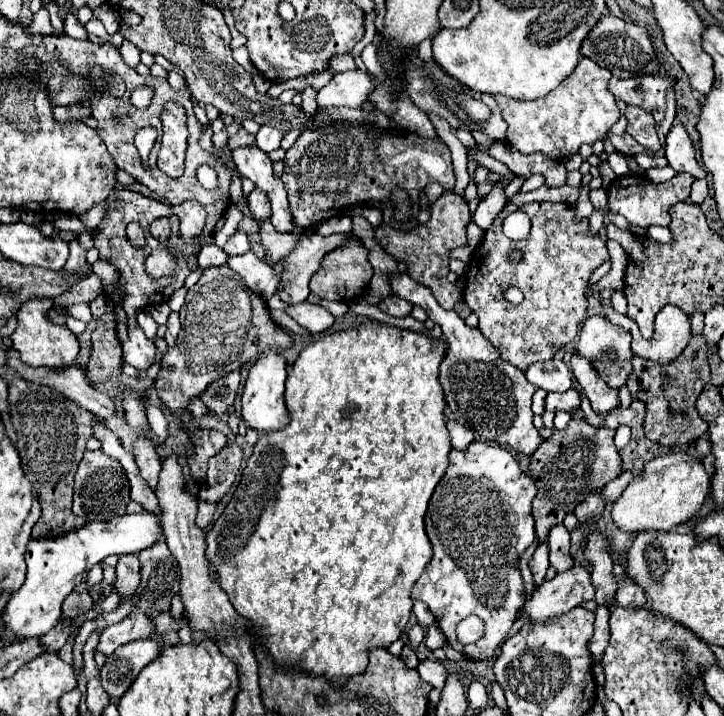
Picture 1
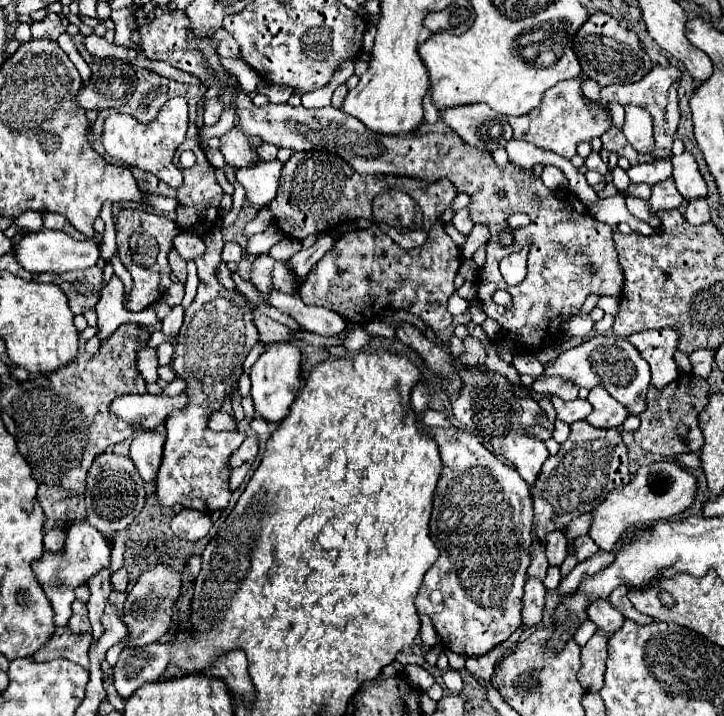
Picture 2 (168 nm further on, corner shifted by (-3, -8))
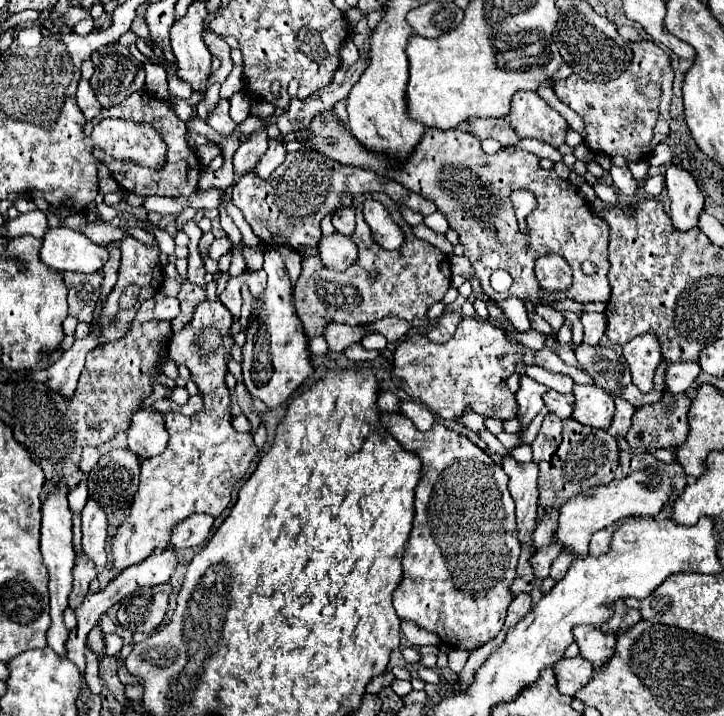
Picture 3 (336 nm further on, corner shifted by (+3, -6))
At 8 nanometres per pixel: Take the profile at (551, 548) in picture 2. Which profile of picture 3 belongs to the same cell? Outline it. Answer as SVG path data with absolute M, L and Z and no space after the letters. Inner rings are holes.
M548 508L548 512L538 520L538 524L532 532L536 548L542 548L542 546L552 542L552 536L556 532L556 520L558 520L558 510L556 508Z

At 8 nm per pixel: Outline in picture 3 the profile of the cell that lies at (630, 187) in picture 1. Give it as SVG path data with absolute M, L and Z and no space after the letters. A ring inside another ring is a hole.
M650 176L646 182L644 182L644 192L650 194L650 196L660 196L660 192L664 190L664 178L662 176Z

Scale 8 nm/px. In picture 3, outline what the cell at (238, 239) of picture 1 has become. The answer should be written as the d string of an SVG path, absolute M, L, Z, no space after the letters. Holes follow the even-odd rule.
M216 238L208 248L208 256L212 260L220 260L220 256L226 252L230 252L230 240L228 238Z

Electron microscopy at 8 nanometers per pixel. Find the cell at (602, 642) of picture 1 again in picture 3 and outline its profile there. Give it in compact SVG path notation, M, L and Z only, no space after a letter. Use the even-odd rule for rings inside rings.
M580 656L562 658L560 662L554 664L554 674L556 674L558 692L566 696L574 696L592 678L592 668L590 662Z

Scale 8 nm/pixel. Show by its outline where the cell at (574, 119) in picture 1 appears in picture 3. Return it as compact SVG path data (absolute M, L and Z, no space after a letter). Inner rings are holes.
M522 92L522 100L512 100L510 126L520 138L538 138L558 148L564 142L568 124L536 92Z

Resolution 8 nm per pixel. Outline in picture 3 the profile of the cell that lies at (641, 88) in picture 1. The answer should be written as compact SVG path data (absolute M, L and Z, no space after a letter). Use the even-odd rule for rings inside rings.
M650 40L630 44L634 56L628 70L610 82L584 82L578 74L558 80L558 98L584 120L584 144L594 154L624 156L628 162L644 160L668 136L674 72L668 54Z

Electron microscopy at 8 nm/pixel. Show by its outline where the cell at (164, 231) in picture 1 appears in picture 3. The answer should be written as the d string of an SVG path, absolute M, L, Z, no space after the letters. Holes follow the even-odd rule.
M182 280L182 290L178 294L178 300L180 300L180 306L182 306L182 312L180 316L172 322L172 332L178 334L184 324L188 322L188 318L192 318L192 310L196 310L196 304L204 302L208 296L206 296L206 290L200 288L200 286L194 286L190 284L188 280Z

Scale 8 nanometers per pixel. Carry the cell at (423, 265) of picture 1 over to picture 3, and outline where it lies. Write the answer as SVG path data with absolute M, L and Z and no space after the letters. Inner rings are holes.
M360 194L354 198L356 210L356 230L352 240L358 244L360 256L346 272L332 272L322 268L318 256L306 256L302 260L302 274L294 288L294 304L296 312L304 324L308 336L322 336L324 324L370 324L382 320L386 316L398 316L412 324L412 328L426 328L432 322L426 318L428 308L434 302L440 302L446 290L450 288L450 262L448 256L442 254L430 242L418 240L404 242L400 250L384 250L380 248L372 236L370 228L362 216L362 202L368 194Z

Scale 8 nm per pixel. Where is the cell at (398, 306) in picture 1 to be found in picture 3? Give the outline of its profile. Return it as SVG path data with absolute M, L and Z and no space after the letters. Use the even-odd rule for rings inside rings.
M462 318L456 334L444 344L432 342L422 332L412 332L402 338L394 352L394 382L412 400L424 402L434 414L448 420L462 416L466 408L496 420L512 420L516 416L516 398L506 386L506 380L514 374L514 368L520 362L526 366L564 372L572 376L576 384L594 384L586 372L564 364L554 350L530 350L510 340L502 326L476 318Z

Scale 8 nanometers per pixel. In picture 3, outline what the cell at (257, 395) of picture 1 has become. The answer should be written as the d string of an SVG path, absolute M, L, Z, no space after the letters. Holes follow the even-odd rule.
M266 246L264 248L264 270L268 284L264 292L254 300L250 314L250 328L246 332L246 344L242 346L242 378L248 392L260 398L268 408L278 408L290 394L302 386L304 380L314 372L310 364L308 338L296 316L292 290L300 276L302 256L294 248Z

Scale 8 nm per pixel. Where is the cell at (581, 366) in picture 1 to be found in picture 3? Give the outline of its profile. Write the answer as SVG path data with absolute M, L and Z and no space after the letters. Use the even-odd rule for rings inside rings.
M574 386L574 398L576 406L572 412L572 418L580 424L588 424L592 428L604 428L608 430L614 418L614 400L610 394L606 394L598 386Z

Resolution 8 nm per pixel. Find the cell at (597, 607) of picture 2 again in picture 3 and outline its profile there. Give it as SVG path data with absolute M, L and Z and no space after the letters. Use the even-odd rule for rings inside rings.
M576 626L574 640L580 646L580 656L588 660L594 670L602 668L616 650L616 638L592 626Z

